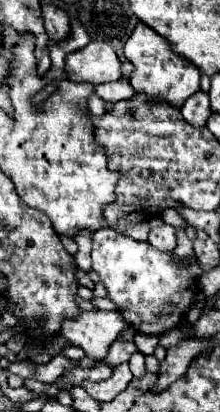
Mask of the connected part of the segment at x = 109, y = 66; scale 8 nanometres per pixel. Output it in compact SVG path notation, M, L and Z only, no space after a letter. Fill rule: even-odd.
M89 42L85 48L71 52L65 60L67 76L77 82L115 82L121 74L121 60L107 42Z

